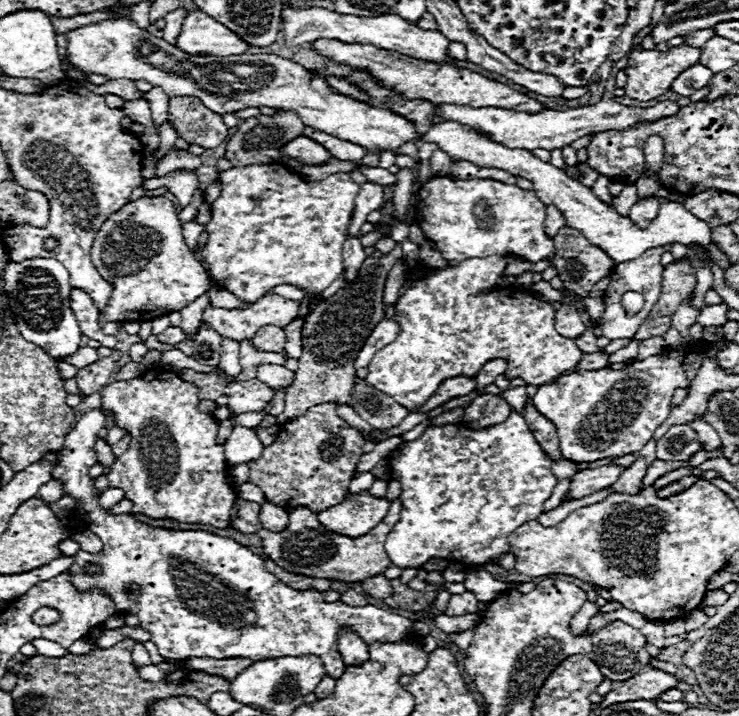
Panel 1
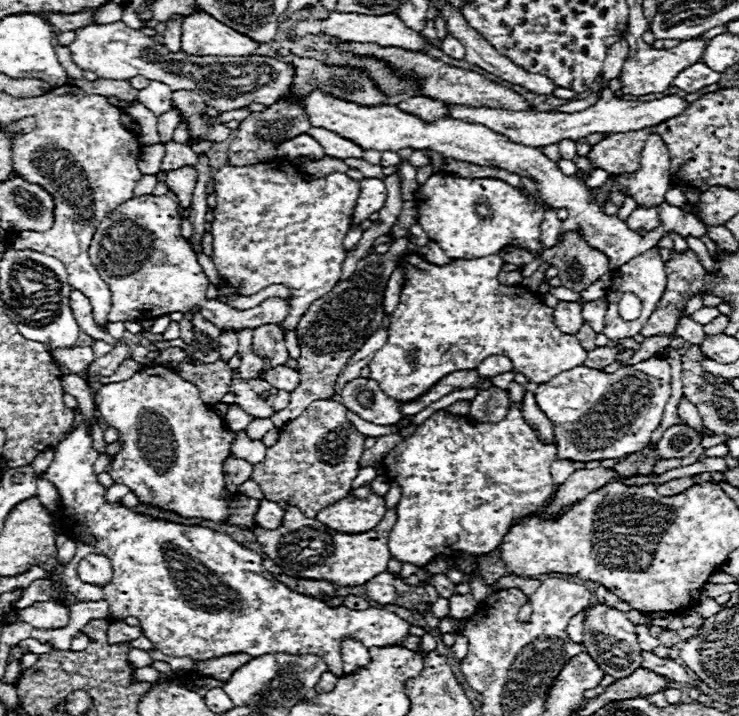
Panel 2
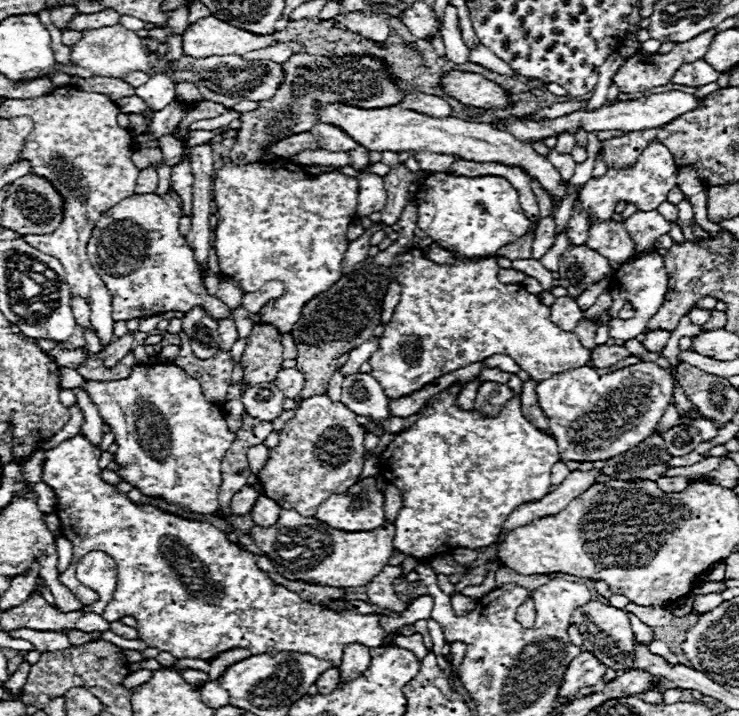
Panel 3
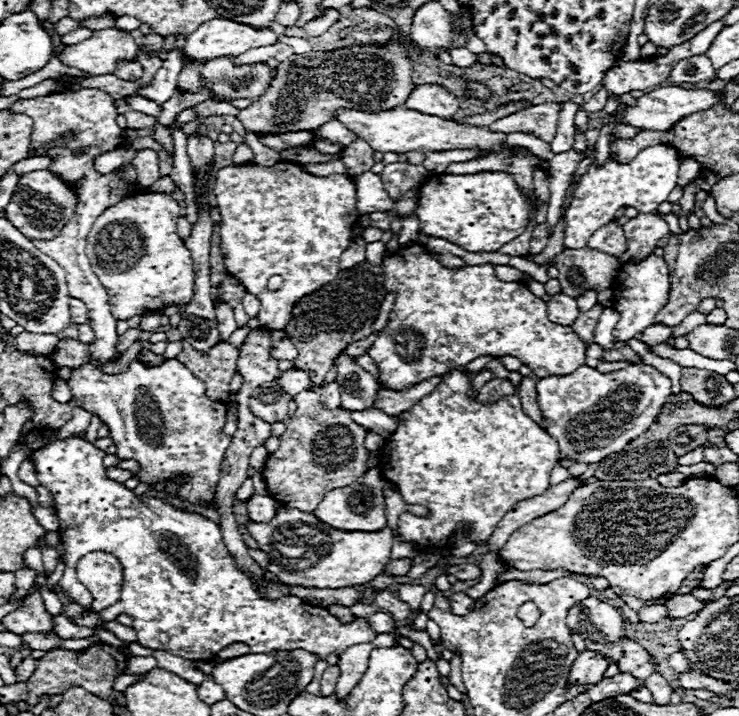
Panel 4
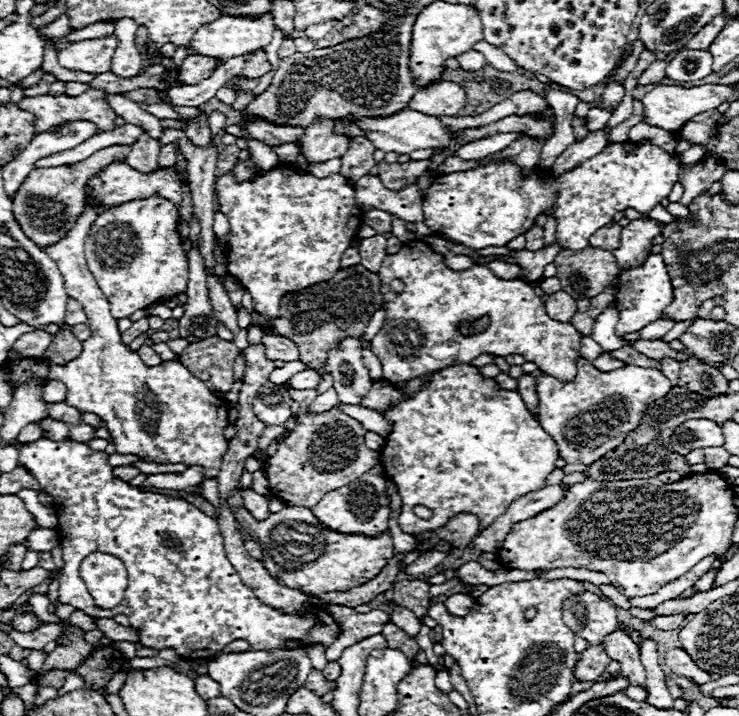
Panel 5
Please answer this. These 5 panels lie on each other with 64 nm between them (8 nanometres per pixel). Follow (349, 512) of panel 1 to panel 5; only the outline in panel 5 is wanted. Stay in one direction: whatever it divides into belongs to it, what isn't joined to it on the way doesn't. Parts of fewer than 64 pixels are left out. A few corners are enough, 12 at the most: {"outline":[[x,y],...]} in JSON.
{"outline":[[378,464],[330,490],[314,516],[340,534],[380,536],[390,498]]}

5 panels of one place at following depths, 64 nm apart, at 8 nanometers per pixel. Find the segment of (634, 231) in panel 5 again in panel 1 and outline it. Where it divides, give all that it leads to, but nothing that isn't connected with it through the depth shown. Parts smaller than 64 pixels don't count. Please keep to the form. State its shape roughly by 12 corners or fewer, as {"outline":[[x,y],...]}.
{"outline":[[638,200],[628,218],[644,228],[656,218],[663,200]]}

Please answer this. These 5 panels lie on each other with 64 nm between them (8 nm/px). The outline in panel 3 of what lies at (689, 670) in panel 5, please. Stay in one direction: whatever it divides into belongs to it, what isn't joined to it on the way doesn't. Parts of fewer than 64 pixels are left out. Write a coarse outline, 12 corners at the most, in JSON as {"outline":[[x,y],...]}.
{"outline":[[656,640],[648,647],[653,654],[662,656],[672,664],[680,658],[669,651],[668,645]]}

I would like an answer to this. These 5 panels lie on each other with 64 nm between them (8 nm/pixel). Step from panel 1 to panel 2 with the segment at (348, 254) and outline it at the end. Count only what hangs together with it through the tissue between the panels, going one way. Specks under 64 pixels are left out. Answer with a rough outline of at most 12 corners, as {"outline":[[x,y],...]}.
{"outline":[[360,225],[350,227],[344,239],[348,252],[358,244],[363,230]]}

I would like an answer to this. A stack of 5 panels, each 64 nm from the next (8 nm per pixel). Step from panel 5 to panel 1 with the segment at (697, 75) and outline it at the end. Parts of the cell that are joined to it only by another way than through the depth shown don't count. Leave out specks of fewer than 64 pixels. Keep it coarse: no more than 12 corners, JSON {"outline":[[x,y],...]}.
{"outline":[[696,64],[684,70],[672,90],[692,96],[704,88],[712,70]]}

